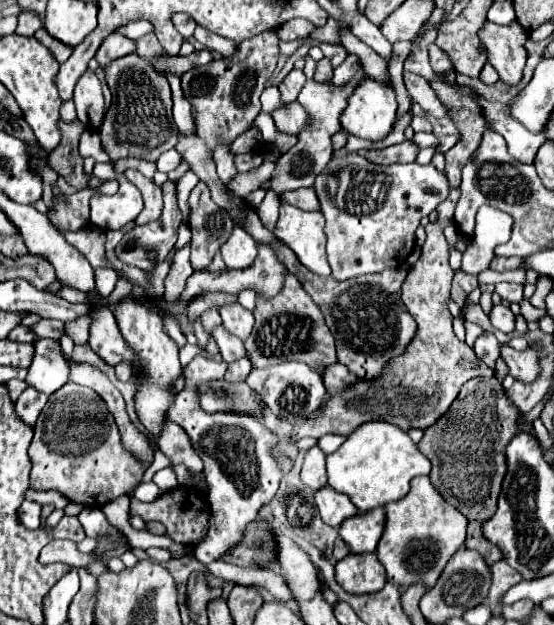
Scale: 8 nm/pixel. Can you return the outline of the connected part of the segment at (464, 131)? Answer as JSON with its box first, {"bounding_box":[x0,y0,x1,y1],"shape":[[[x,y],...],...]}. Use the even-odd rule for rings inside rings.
{"bounding_box":[431,82,485,188],"shape":[[[431,82],[431,86],[435,88],[439,100],[449,108],[449,118],[455,122],[461,138],[459,142],[445,152],[445,172],[447,172],[447,178],[451,182],[451,186],[459,188],[459,182],[461,182],[461,170],[467,162],[467,158],[471,158],[471,154],[477,150],[479,142],[481,142],[481,136],[485,132],[485,118],[483,118],[483,108],[479,106],[477,98],[479,98],[479,92],[475,92],[471,86],[461,86],[461,84],[447,84],[447,82]]]}

